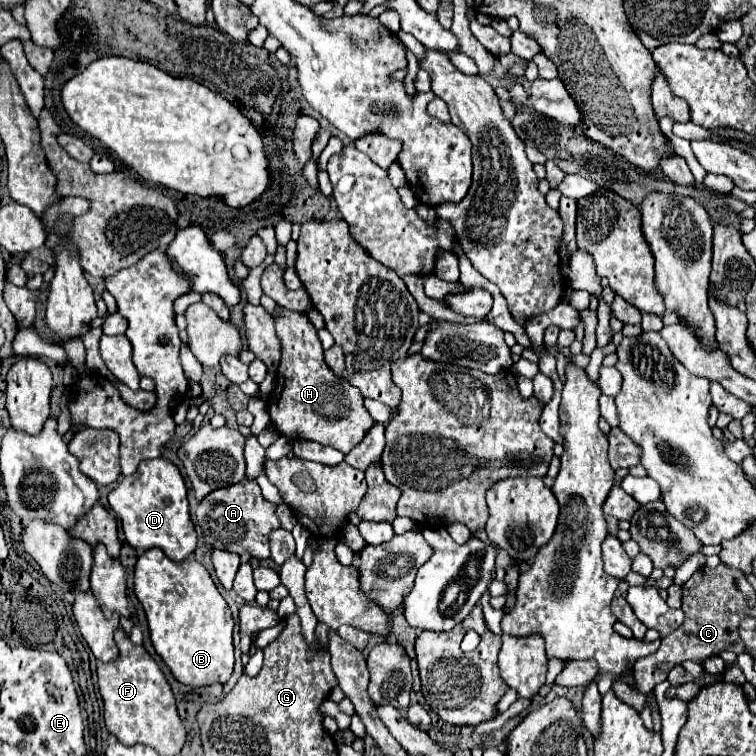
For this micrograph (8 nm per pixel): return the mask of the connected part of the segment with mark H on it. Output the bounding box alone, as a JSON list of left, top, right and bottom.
[268,306,374,454]

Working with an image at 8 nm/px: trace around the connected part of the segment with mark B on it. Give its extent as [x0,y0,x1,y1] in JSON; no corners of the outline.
[134,548,234,686]

